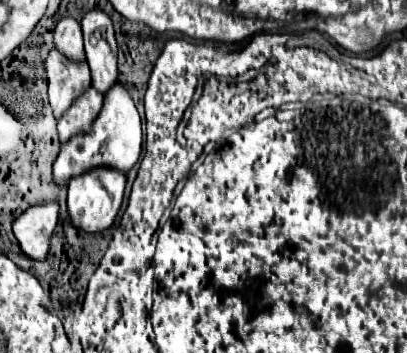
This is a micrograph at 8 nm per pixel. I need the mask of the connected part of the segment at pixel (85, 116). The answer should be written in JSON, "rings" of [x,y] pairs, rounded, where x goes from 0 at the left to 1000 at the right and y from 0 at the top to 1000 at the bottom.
{"rings":[[[219,244],[165,312],[165,323],[150,329],[140,368],[145,368],[145,391],[155,402],[155,391],[174,391],[174,380],[209,368],[214,357],[224,357],[224,334],[233,334],[233,323],[243,323],[243,300],[253,295],[253,266],[243,255],[233,255],[229,244]]]}

